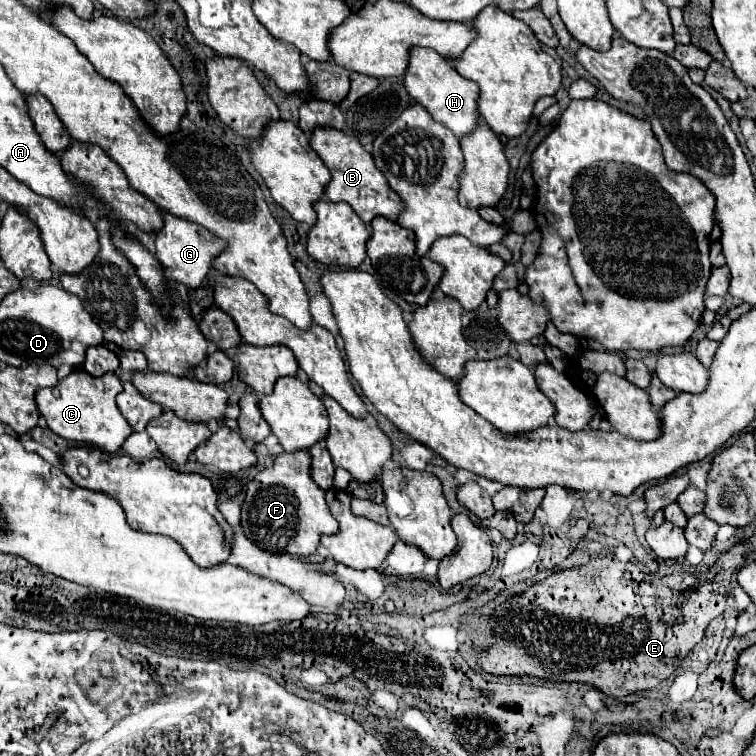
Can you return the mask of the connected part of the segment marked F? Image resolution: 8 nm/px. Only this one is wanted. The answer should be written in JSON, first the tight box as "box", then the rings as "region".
{"box":[241,450,339,556],"region":[[[307,450],[281,454],[273,468],[261,470],[247,486],[247,498],[241,510],[245,536],[261,550],[287,552],[293,556],[311,556],[317,552],[323,534],[337,534],[339,524],[325,502],[325,490],[311,480],[311,456]]]}

